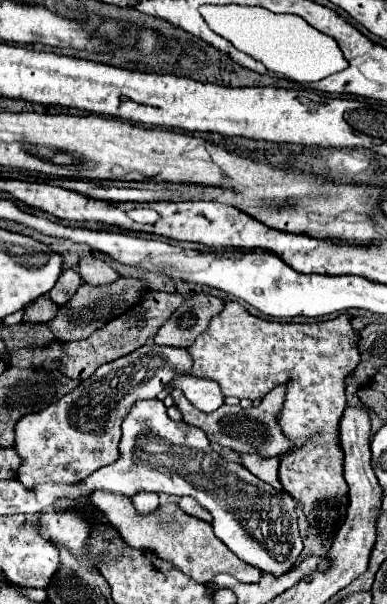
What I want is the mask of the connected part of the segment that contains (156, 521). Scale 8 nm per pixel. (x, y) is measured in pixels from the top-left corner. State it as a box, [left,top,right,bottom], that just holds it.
[91,493,263,583]

